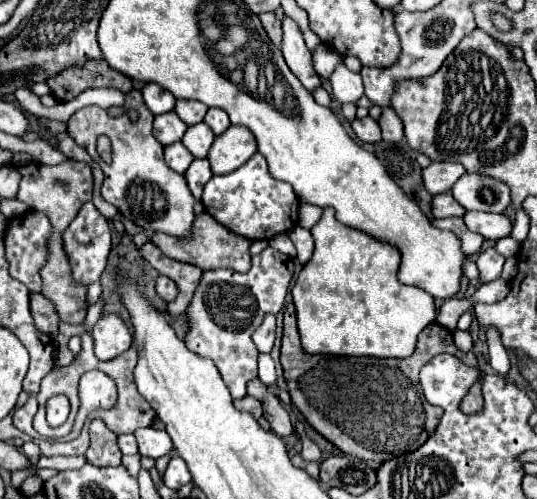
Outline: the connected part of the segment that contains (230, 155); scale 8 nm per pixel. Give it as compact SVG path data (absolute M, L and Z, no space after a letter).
M230 126L214 138L208 160L214 174L228 174L240 168L256 152L256 138L246 126Z

